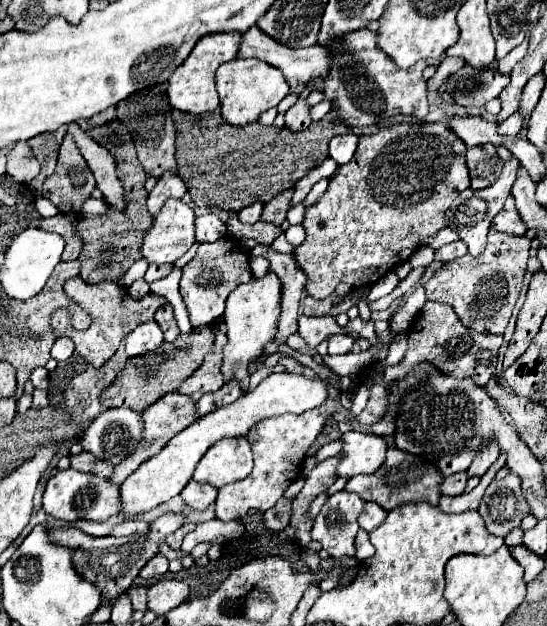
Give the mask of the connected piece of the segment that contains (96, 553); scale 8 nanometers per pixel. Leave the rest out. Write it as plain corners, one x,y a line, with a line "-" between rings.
166,513
166,515
158,517
156,521
152,521
152,527
150,527
146,537
142,537
142,535
92,537
92,535
86,535
84,531
80,531
78,527
54,529
52,537
60,539
62,545
66,545
68,549
74,551
74,559
72,561
74,561
76,573
80,577
88,579
92,585
100,587
102,589
102,603
110,603
112,599
122,595
132,585
134,577
140,573
140,569
136,569
136,561
134,561
136,555
140,555
140,567
144,567
152,557
158,555
160,543
166,543
166,537
184,525
184,519
186,519
184,513

